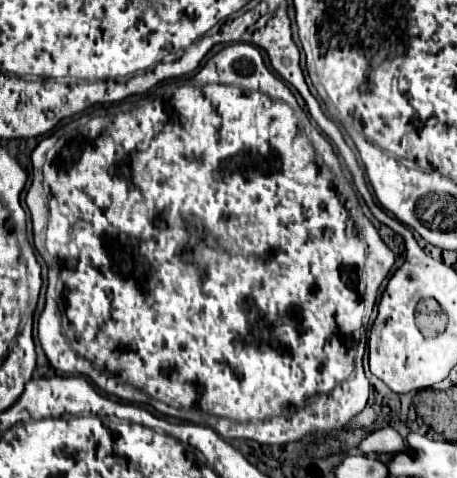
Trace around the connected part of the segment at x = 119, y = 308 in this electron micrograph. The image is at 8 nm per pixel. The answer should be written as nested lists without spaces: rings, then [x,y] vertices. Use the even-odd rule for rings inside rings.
[[[232,43],[210,57],[192,79],[164,83],[144,105],[134,105],[126,113],[118,111],[118,107],[102,109],[98,115],[84,113],[64,125],[62,137],[53,133],[43,138],[32,152],[33,179],[26,205],[32,213],[34,245],[50,269],[46,307],[38,321],[40,345],[54,369],[84,375],[108,395],[116,395],[130,403],[146,403],[162,415],[208,425],[224,439],[252,439],[266,445],[286,445],[312,435],[336,437],[348,429],[352,417],[360,413],[368,401],[370,383],[364,375],[362,362],[367,341],[360,341],[364,333],[366,299],[372,302],[369,304],[374,304],[376,291],[394,265],[394,253],[358,209],[358,201],[348,199],[358,197],[358,193],[354,191],[352,181],[344,175],[332,145],[311,123],[286,83],[264,65],[258,47]],[[240,87],[256,91],[244,91]],[[52,211],[68,213],[54,217],[50,215]],[[366,293],[370,298],[364,299]]]

